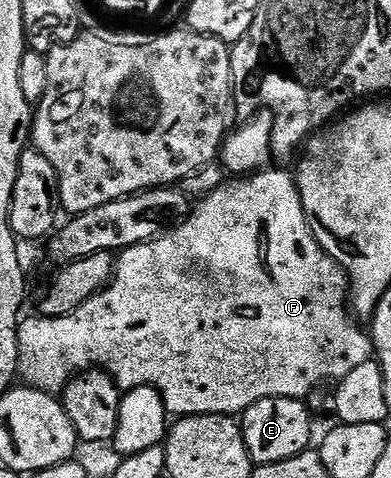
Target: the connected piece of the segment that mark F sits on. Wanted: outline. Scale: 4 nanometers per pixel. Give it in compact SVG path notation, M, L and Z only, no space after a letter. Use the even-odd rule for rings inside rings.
M265 168L251 176L240 176L229 186L220 186L200 207L193 209L188 217L183 222L179 223L175 228L169 229L167 232L155 238L153 242L139 242L137 246L131 246L128 250L123 251L116 258L116 273L107 287L100 290L90 300L86 300L74 312L70 312L66 316L58 316L57 318L45 318L43 316L35 316L36 318L25 317L19 323L16 339L18 340L18 348L20 349L20 360L18 363L18 374L27 385L33 386L36 390L44 390L47 394L56 396L63 391L73 378L77 377L85 370L93 368L103 368L111 375L113 381L116 382L121 391L127 392L133 390L136 386L155 386L156 391L162 396L164 407L172 416L187 416L189 414L226 414L229 416L243 415L244 411L249 410L251 406L258 400L263 398L298 398L301 400L307 399L307 394L311 390L319 388L323 382L335 383L337 380L345 378L350 372L354 372L354 368L358 368L358 364L366 364L370 361L374 354L372 339L367 333L360 331L361 323L354 320L350 313L350 287L348 285L348 276L344 273L341 266L334 261L327 252L320 247L320 238L317 235L312 235L313 227L310 225L310 219L304 212L304 205L300 199L300 189L296 187L295 177L291 173L287 174L284 170L272 170L273 168Z

